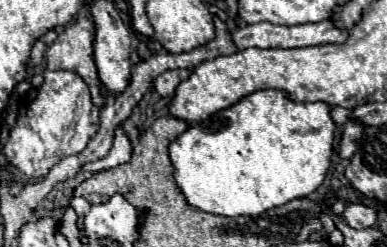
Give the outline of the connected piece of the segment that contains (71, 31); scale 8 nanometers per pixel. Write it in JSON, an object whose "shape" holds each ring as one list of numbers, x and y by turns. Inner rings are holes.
{"shape":[[78,18,74,24,66,26,46,52,46,68,74,70,76,74,80,74,92,92,94,104,102,106,104,98,100,94,100,80,92,56,94,30,96,28,90,18]]}

